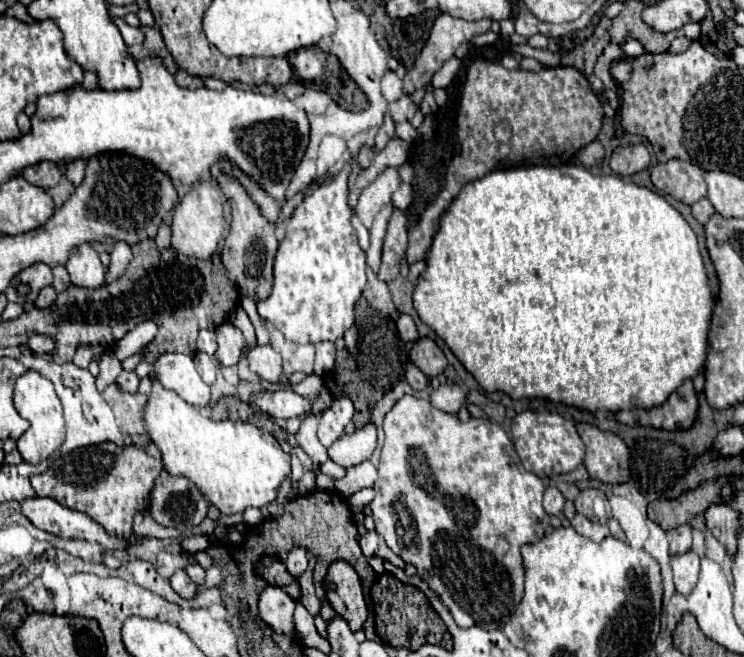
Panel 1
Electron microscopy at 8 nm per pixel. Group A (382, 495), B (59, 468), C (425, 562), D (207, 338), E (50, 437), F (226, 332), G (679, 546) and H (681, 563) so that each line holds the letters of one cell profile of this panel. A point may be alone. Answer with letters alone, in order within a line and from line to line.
A C
B
D
E
F
G
H

